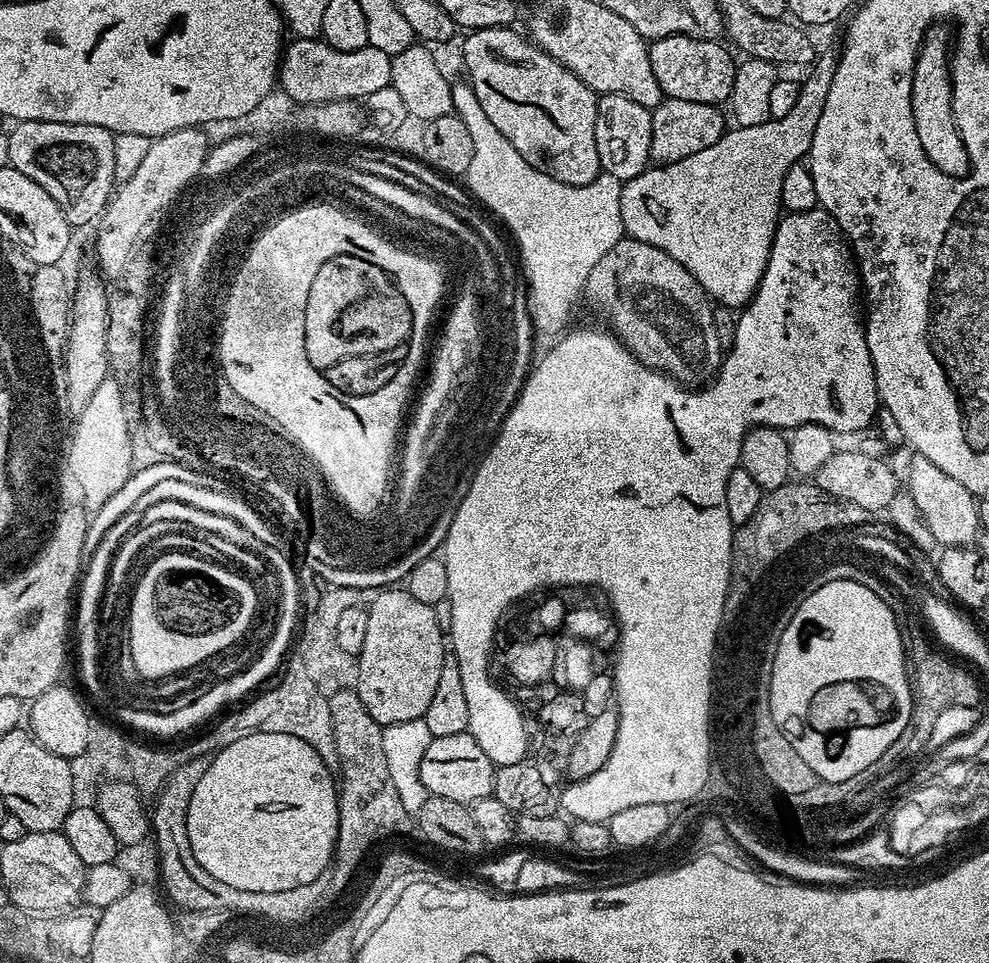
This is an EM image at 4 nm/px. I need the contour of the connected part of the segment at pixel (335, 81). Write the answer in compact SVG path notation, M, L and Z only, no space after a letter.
M314 38L290 42L281 55L278 84L297 104L307 106L340 100L366 100L374 92L391 85L392 57L384 50L366 46L362 50L338 51L323 39Z

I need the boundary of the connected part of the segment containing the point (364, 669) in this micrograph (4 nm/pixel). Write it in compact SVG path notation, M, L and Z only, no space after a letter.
M388 586L377 592L380 593L373 598L372 605L366 608L366 638L358 657L354 691L362 698L362 706L366 706L370 718L377 720L381 726L418 720L426 714L430 698L434 698L434 689L438 687L438 677L442 675L446 659L446 636L442 631L442 620L436 617L437 609L433 605L418 602L418 598L411 596L403 587Z

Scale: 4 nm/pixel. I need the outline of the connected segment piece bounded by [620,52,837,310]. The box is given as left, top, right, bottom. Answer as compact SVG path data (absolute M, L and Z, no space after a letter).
M824 52L818 60L819 56L811 65L813 68L808 81L799 85L797 101L785 117L776 120L764 118L761 124L748 124L733 132L732 129L725 131L714 146L706 146L706 150L698 150L698 154L690 154L690 158L682 158L673 164L649 166L642 174L623 181L620 205L625 233L638 242L666 250L670 258L682 262L682 266L694 274L705 293L717 305L733 310L743 309L756 293L760 278L768 268L768 254L772 249L776 226L782 219L782 178L792 164L801 163L812 149L814 130L818 126L826 94L830 94L837 57Z

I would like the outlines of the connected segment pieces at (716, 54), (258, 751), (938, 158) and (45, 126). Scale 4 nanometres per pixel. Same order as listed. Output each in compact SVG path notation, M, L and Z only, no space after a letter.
M667 36L649 43L650 70L654 70L654 78L664 91L667 99L682 98L682 102L706 102L707 104L723 105L731 97L734 90L737 61L720 45L719 39L699 40L693 36Z
M248 736L248 741L230 744L228 748L220 749L208 760L206 772L199 779L198 786L195 786L190 797L189 813L186 814L186 832L189 835L194 857L197 858L202 869L216 878L218 882L226 882L226 886L234 890L238 888L292 888L298 882L308 883L320 879L329 865L333 863L336 839L340 833L340 825L336 822L339 807L332 796L327 773L314 770L312 762L300 762L300 756L302 756L302 743L292 739L292 744L288 744L288 736L276 736L276 744L268 744L266 736Z
M933 26L924 33L924 41L920 43L920 53L916 55L916 65L912 71L912 113L914 114L914 130L918 130L918 142L922 142L922 150L926 158L942 174L947 176L967 176L969 170L968 151L964 139L954 118L952 106L952 70L950 67L950 32L944 26Z
M22 120L8 132L10 165L26 178L34 178L66 214L73 226L99 221L117 180L114 174L115 135L102 126Z

